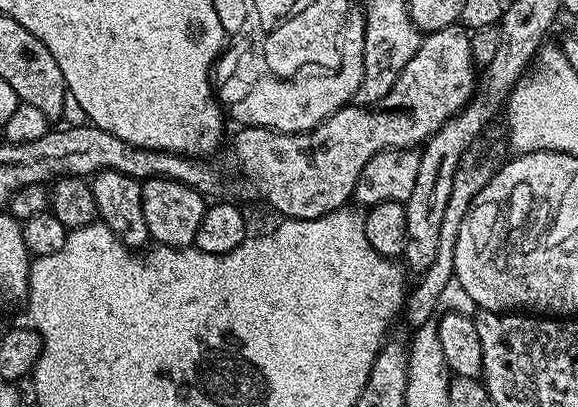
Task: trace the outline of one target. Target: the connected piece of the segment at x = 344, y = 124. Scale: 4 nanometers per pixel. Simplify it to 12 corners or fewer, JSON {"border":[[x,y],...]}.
{"border":[[469,31],[425,33],[388,95],[300,134],[245,126],[236,162],[284,218],[349,205],[383,150],[472,99]]}

